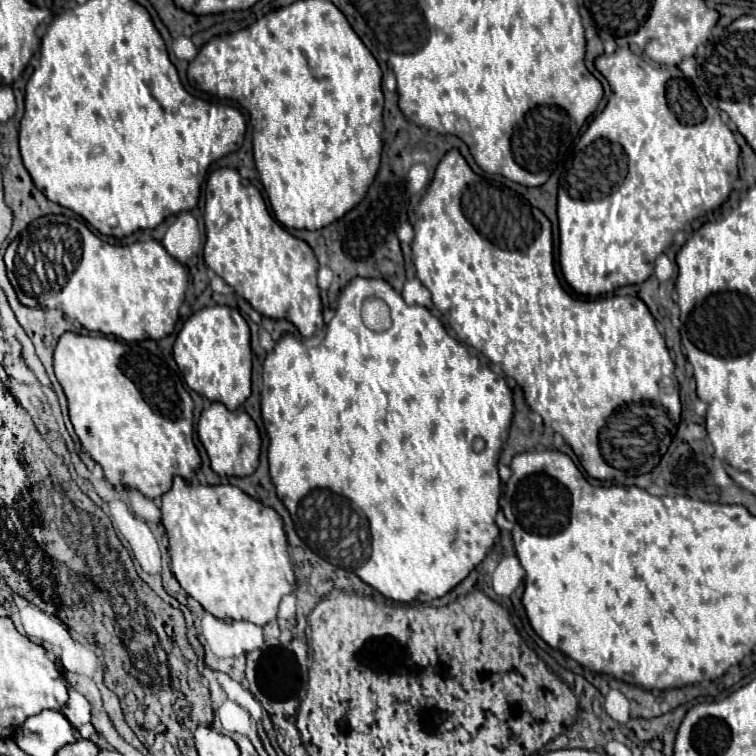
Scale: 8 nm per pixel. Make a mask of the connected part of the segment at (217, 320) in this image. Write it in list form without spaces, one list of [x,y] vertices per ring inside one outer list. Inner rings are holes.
[[[215,304],[201,308],[183,324],[173,346],[173,358],[191,390],[207,396],[209,400],[219,400],[227,404],[227,408],[235,410],[251,395],[250,342],[249,324],[239,310]]]

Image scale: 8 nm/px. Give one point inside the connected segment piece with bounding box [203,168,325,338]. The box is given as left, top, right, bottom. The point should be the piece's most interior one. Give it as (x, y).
(275, 272)

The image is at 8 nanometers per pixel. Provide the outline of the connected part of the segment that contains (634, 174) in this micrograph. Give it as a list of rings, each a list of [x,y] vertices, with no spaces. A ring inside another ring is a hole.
[[[621,48],[615,54],[611,54],[611,56],[605,56],[605,54],[599,56],[595,60],[595,66],[609,80],[611,90],[613,90],[613,96],[609,98],[605,110],[591,120],[589,128],[579,138],[579,142],[575,146],[575,170],[577,172],[567,174],[565,176],[565,182],[561,182],[561,186],[559,186],[559,206],[557,206],[557,216],[559,216],[559,264],[561,264],[561,270],[563,270],[563,276],[565,276],[567,284],[577,294],[587,294],[587,296],[609,294],[615,288],[621,288],[625,284],[641,284],[641,282],[645,282],[651,276],[653,268],[655,268],[657,256],[661,252],[665,252],[669,248],[669,244],[673,242],[673,234],[677,230],[681,230],[687,222],[699,218],[703,212],[719,208],[729,198],[733,180],[737,178],[737,170],[739,170],[737,168],[737,162],[739,162],[739,152],[741,152],[739,150],[739,144],[735,142],[733,132],[721,120],[719,112],[713,106],[707,106],[709,102],[701,102],[701,96],[695,94],[695,90],[693,90],[693,86],[689,82],[687,82],[687,88],[679,88],[679,98],[677,100],[669,100],[669,98],[665,98],[667,72],[663,72],[663,68],[659,68],[659,66],[651,66],[643,58],[635,56],[629,50],[621,50]],[[701,106],[707,106],[707,116],[703,116],[703,124],[689,124],[689,122],[697,120],[697,108],[701,108]]]

